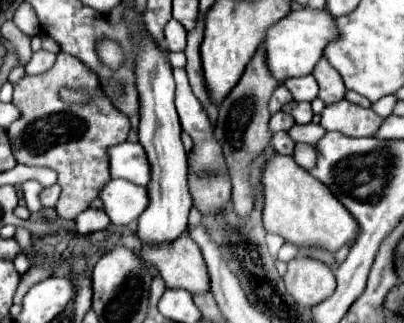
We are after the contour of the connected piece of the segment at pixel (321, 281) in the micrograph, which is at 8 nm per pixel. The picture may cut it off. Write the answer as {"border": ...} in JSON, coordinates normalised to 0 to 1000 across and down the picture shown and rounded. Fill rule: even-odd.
{"border":[[[728,799],[713,811],[713,842],[703,854],[713,910],[733,923],[743,947],[782,947],[832,898],[827,842],[772,799]]]}

